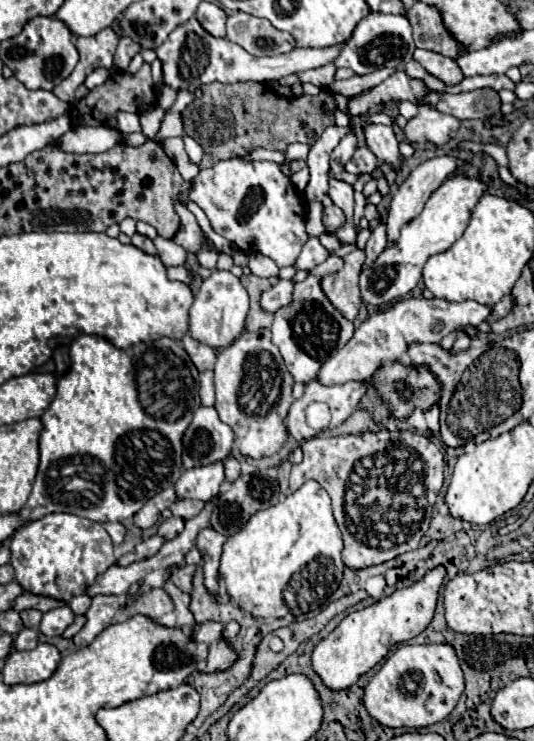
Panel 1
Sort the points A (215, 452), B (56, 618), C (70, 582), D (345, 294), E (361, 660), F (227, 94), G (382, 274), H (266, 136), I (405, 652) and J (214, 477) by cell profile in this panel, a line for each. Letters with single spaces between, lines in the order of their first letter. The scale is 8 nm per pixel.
A
B
C
D
E
F H
G
I
J

